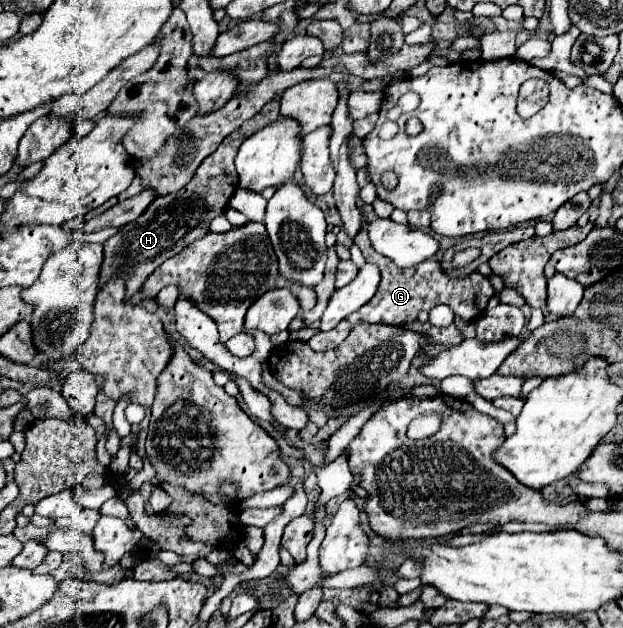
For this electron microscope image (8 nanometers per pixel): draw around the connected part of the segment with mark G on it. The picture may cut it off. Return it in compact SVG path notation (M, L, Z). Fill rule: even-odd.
M365 215L363 217L363 227L361 227L361 233L357 233L355 237L355 245L363 251L365 259L375 263L379 269L381 269L381 283L379 283L379 289L375 293L375 297L365 305L361 307L359 311L355 311L353 315L348 316L347 321L355 323L355 325L365 323L389 323L389 325L405 325L409 321L415 321L419 311L429 311L431 307L439 305L439 303L445 303L453 309L453 313L457 313L461 317L461 321L465 317L477 317L483 313L487 301L493 297L493 285L489 283L489 279L475 279L475 277L483 277L479 271L473 271L471 275L465 275L465 277L459 277L459 279L453 279L449 277L441 265L431 259L431 261L423 261L421 265L417 267L409 267L409 269L401 269L397 265L393 265L393 261L389 261L387 257L381 257L381 253L377 253L375 249L371 249L369 245L369 235L365 233L365 225L367 225L367 219Z

